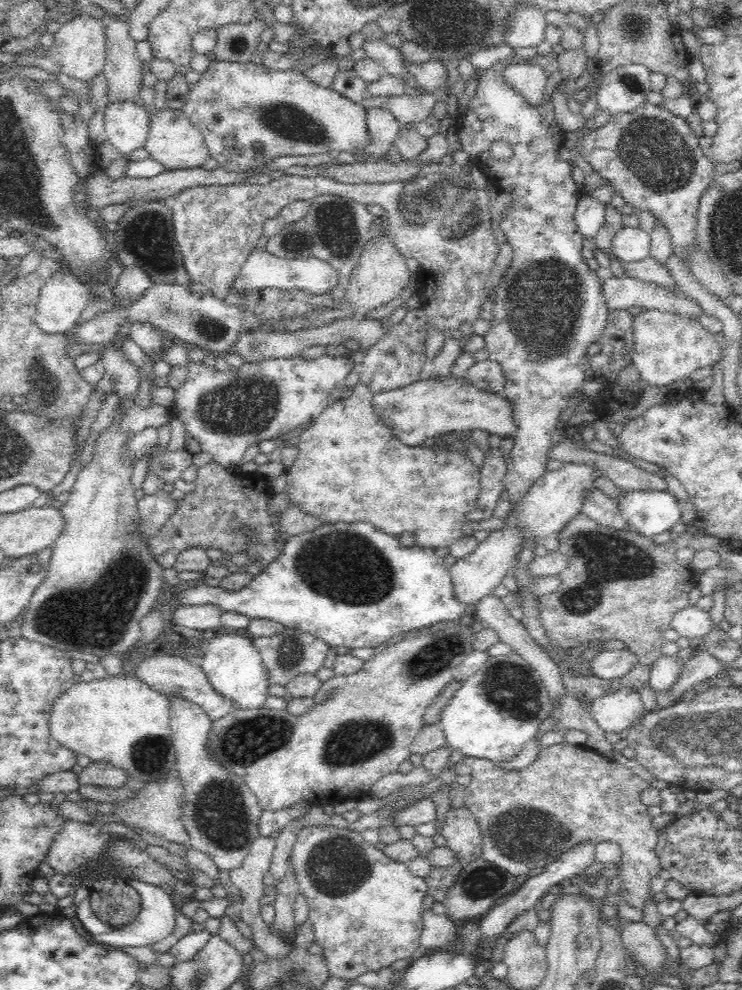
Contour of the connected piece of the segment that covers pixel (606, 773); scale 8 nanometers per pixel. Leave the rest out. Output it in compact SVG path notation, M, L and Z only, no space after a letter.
M566 742L548 746L548 748L541 748L537 759L521 770L508 770L508 772L506 772L506 770L502 770L497 763L483 760L482 758L464 757L460 764L469 766L472 769L470 784L465 787L465 807L476 817L476 821L481 829L481 836L483 837L482 858L484 860L503 868L506 872L522 880L527 877L527 873L530 872L530 870L534 870L534 868L546 868L548 863L554 862L556 858L560 858L562 852L568 852L570 848L584 845L585 843L592 843L592 845L596 846L602 842L616 842L621 848L621 853L625 859L625 863L622 864L620 872L622 878L620 884L623 891L620 903L628 904L628 906L632 906L632 908L636 908L636 910L644 910L644 908L646 908L646 902L648 902L650 898L653 898L653 893L650 890L650 880L656 878L661 870L655 850L659 830L656 830L654 824L652 824L653 817L648 814L649 806L646 806L640 801L640 794L642 794L646 788L649 788L650 784L636 776L634 772L631 772L631 768L618 762L610 762L592 749L584 746L575 746L575 744Z

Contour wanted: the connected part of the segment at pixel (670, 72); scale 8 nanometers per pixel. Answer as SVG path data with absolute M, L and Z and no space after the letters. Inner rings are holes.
M622 2L607 10L603 16L597 27L599 49L594 57L598 71L605 73L619 66L643 64L651 73L677 78L687 93L693 90L694 79L688 71L691 55L682 43L681 28L670 23L665 5L661 2L656 5Z

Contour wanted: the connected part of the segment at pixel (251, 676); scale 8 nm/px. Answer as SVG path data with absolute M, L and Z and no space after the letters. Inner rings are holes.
M220 630L213 633L212 638L206 642L205 653L200 664L208 677L213 690L224 697L226 701L233 702L237 709L258 709L264 706L271 690L266 667L262 662L260 651L251 638L243 632Z

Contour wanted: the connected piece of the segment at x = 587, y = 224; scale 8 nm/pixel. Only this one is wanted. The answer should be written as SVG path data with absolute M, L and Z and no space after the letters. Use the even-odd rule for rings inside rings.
M585 194L576 206L576 229L583 238L592 239L604 224L605 206L590 194Z

